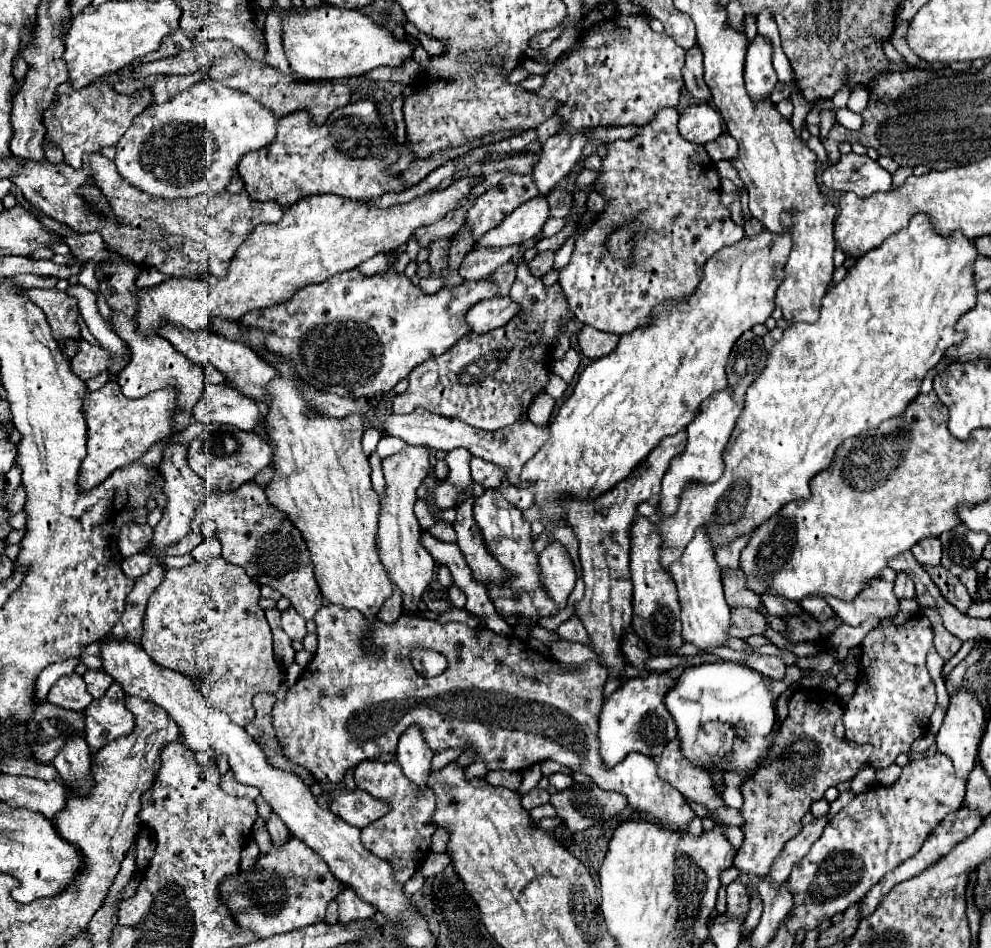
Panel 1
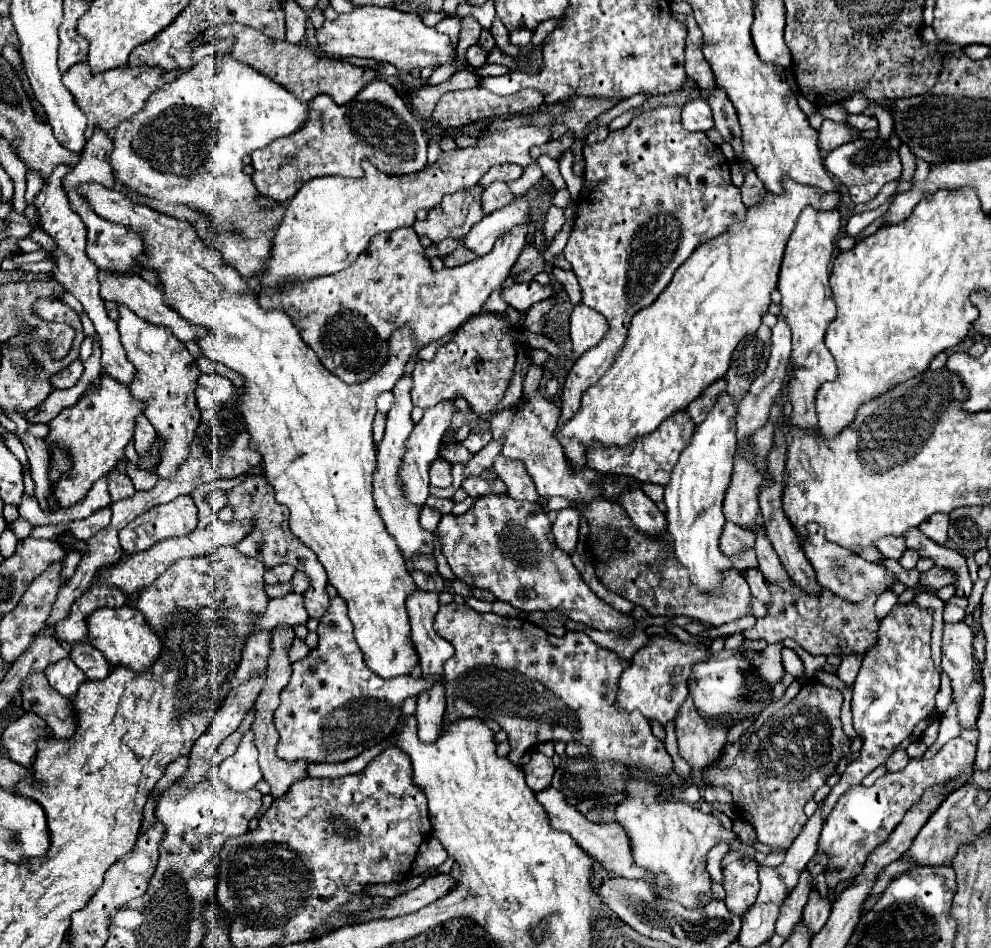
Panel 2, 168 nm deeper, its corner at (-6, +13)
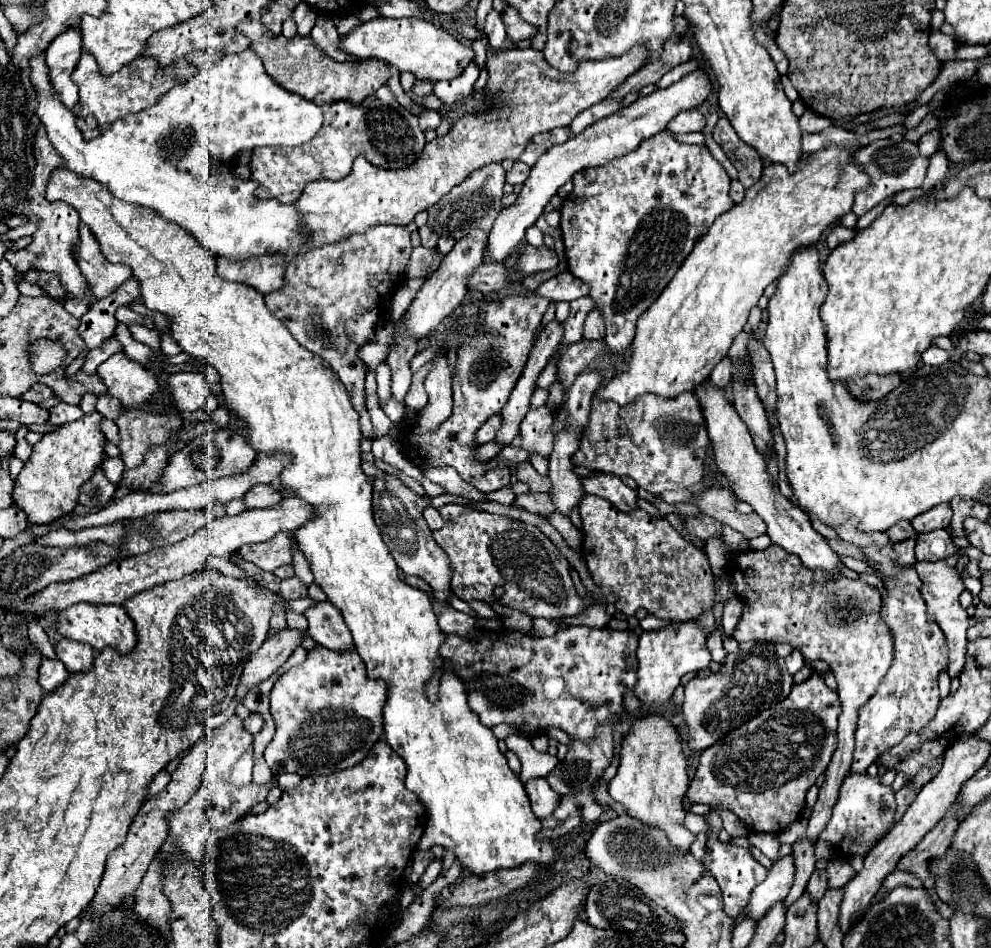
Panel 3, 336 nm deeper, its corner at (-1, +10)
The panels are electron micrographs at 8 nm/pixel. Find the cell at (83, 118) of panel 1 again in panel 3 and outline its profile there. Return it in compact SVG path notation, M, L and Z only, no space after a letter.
M82 53L78 65L72 73L72 81L80 87L80 117L94 115L98 119L98 125L102 127L102 125L108 125L108 123L122 119L124 115L140 113L140 111L152 107L156 103L156 99L160 95L164 95L170 87L174 87L180 81L186 81L196 71L198 71L198 67L190 59L188 61L180 59L172 67L160 69L156 59L138 57L132 63L124 65L118 73L102 75L98 71L96 59L90 53Z

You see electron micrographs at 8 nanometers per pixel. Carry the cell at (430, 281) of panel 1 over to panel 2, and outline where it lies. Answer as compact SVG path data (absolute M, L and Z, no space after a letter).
M493 182L485 192L483 192L483 200L481 200L481 206L483 206L483 212L489 214L493 210L499 210L507 204L511 204L515 200L513 192L509 190L509 186L505 182Z

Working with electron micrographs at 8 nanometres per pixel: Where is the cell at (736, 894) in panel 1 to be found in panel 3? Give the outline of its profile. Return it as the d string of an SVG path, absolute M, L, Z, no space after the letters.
M712 811L712 813L706 815L706 819L708 819L708 823L710 823L712 833L710 833L710 837L708 837L704 865L710 869L710 873L714 875L714 879L718 881L718 885L720 885L720 889L722 889L722 899L724 899L724 911L726 911L726 915L732 917L732 919L736 919L736 917L744 911L744 907L746 907L746 903L748 903L748 899L750 899L750 891L752 891L760 881L766 879L768 869L762 867L762 865L750 855L748 849L738 847L738 845L730 845L730 843L722 843L722 841L716 839L716 837L718 837L718 831L722 829L722 821L720 821L718 813Z

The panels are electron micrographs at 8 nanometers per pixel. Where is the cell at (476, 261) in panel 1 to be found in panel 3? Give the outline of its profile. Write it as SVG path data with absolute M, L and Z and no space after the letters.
M416 247L412 251L406 271L408 271L408 277L426 277L434 273L440 267L440 263L442 263L442 255L436 249Z

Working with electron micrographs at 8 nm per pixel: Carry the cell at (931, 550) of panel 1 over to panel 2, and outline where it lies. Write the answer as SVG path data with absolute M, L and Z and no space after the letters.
M935 514L927 520L923 520L923 524L919 524L919 530L937 544L943 544L948 539L948 527L949 516L947 514Z

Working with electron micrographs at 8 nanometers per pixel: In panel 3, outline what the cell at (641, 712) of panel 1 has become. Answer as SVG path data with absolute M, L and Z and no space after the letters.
M694 621L672 623L662 631L644 631L638 643L638 683L634 695L646 705L666 705L680 685L682 675L696 673L710 665L710 653L706 649L708 631L694 625Z

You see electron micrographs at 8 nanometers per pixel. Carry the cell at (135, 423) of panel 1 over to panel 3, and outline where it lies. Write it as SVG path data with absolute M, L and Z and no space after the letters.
M94 411L86 413L82 419L64 423L56 431L46 433L36 445L34 453L30 455L28 463L16 477L14 485L14 505L20 507L30 523L46 525L54 519L68 515L78 505L78 491L92 471L96 471L104 459L104 445L106 435L100 429L104 415Z

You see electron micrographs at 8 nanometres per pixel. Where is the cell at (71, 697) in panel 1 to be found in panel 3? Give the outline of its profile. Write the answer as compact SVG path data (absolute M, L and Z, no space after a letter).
M42 659L40 663L40 671L38 671L38 683L46 693L56 691L66 679L70 677L70 673L66 671L64 663L58 659Z

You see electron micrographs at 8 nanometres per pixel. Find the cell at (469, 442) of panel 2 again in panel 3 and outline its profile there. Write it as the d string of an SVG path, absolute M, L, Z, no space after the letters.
M492 415L492 417L476 431L474 443L476 443L476 445L484 445L484 443L492 441L498 429L500 429L500 415Z

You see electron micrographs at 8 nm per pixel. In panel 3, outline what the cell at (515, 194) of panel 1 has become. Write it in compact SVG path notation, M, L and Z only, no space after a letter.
M516 161L514 167L512 167L512 171L506 173L506 181L508 181L512 187L518 189L518 187L522 187L522 183L528 179L528 173L530 173L530 167L528 167L526 163Z

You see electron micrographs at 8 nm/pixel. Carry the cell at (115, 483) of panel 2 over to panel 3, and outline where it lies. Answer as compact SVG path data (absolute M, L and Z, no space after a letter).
M104 457L104 461L102 461L100 467L102 467L104 475L110 479L110 483L112 483L112 481L114 481L114 483L120 483L120 477L122 477L122 473L124 473L124 463L122 463L120 457L116 457L116 459Z

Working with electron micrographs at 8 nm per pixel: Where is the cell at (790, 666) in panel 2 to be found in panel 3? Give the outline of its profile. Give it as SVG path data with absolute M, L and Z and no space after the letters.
M792 651L788 657L786 657L786 669L790 675L794 675L796 671L800 671L804 667L804 657L800 655L800 651Z

